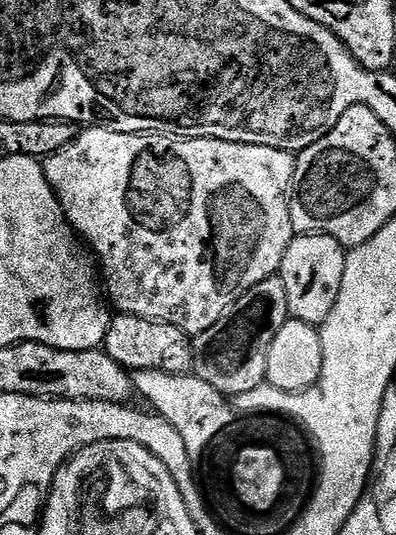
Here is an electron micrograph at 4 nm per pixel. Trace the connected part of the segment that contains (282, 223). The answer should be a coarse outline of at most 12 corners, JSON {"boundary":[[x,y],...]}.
{"boundary":[[77,132],[43,162],[116,313],[214,327],[294,236],[286,149]]}

